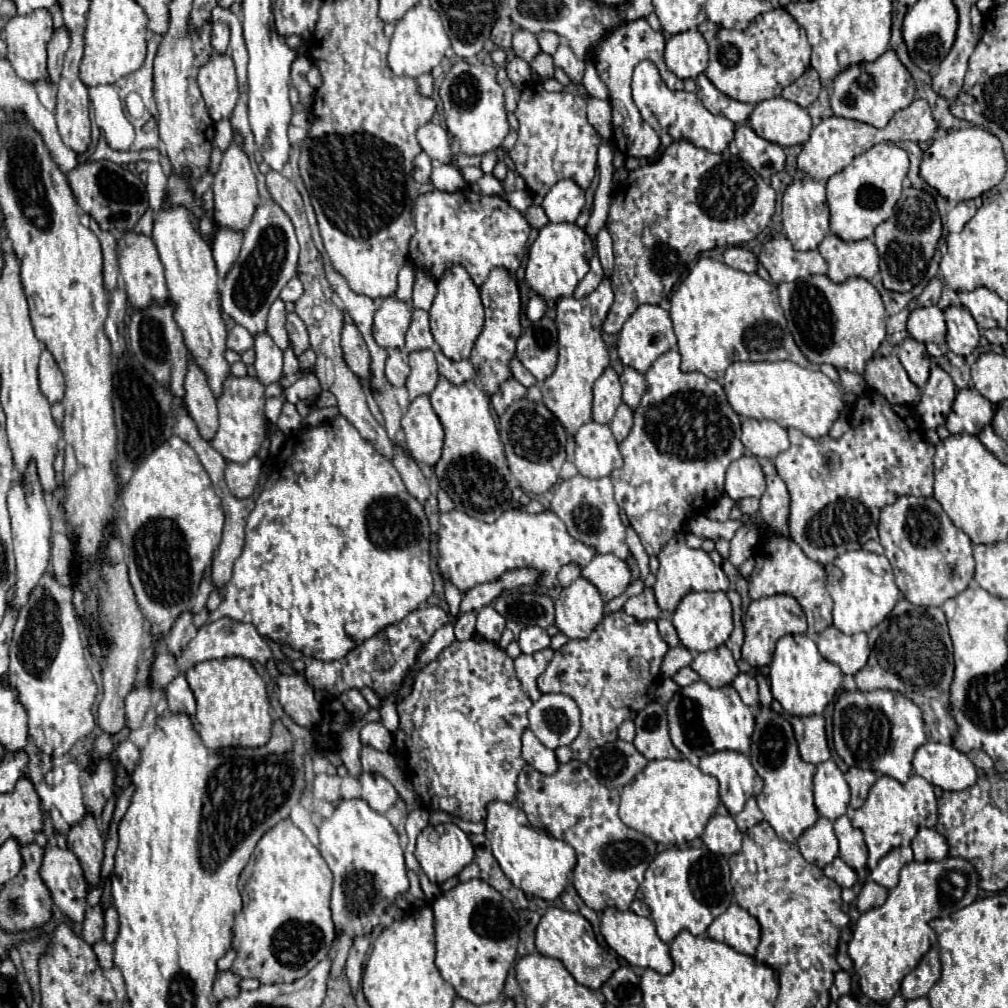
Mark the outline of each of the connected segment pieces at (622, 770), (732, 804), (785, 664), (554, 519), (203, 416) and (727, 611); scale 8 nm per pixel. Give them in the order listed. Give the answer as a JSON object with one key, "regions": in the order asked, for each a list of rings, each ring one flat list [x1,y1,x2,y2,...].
{"regions":[[[618,739,614,743,598,747,592,753,588,767,602,785,622,789,646,767,646,763,648,759,638,753,632,743]],[[714,751,700,759,700,769,720,781,720,799,736,815,750,797,756,797,764,783,754,771,748,755,738,751]],[[784,635,774,651,770,663,772,695,790,715,820,715,834,699,842,685,842,671,838,665,822,659,816,643,806,635]],[[510,509,504,511,494,523,478,521,462,511,440,513,440,541,438,541,438,567,440,573,450,579,462,593,472,589,478,583,490,583,500,577,504,571,520,569,520,567,534,567,542,575,538,579,544,587,558,585,558,571,566,563,578,563,586,567,590,559,596,555,594,547,586,547,578,543,568,531,562,519,552,513,544,511,538,515]],[[190,361,188,365,184,389,186,389,186,399,184,399,186,409,194,419,202,439,210,443,210,439,214,439,218,431,218,409,216,409,216,399,208,387,206,375,194,361]],[[692,591,682,597,678,607,672,611,670,621,678,633,680,645,684,645,688,651,712,651,714,647,724,645,732,633,732,607,724,591]]]}

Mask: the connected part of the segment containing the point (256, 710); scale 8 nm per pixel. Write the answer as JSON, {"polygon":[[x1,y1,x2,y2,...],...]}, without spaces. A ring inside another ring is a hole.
{"polygon":[[248,659,202,661,186,673,186,679,196,697,196,727,208,749,262,747,268,743,272,717,266,683]]}

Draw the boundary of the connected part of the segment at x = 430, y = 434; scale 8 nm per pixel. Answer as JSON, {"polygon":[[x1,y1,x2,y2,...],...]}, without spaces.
{"polygon":[[426,395,410,403,406,415,402,417,402,429,406,433,406,445,412,457,434,467,442,453,444,431]]}

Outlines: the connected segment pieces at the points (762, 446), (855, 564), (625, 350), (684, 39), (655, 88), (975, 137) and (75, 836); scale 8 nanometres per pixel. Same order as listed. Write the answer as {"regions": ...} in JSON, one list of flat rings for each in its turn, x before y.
{"regions":[[[744,419,742,421,742,443,744,447,756,455,774,459,778,453,790,447,786,429,780,427,776,421,768,419]],[[864,549,848,551,826,565,825,572,826,591,834,601,832,625,846,635,854,635,860,631,868,633,870,629,874,629,878,623,882,623,882,619,886,619,900,597,900,591,894,583,892,567,884,555,876,555]],[[640,305,630,319,624,323,620,335,618,335,618,355,624,365,634,367,640,373,646,373,650,365,666,351,676,347,676,335,672,329,670,313,664,311,660,305]],[[684,31,666,41,668,69,680,79,696,79,708,65,708,45,700,31]],[[642,61,636,65,634,79,632,79,632,95,636,107,644,115,644,120,653,128,659,127,659,130,656,130,659,134,668,129,668,133,674,140,690,141,696,147,708,149,712,153,722,153,728,147,728,143,734,139,736,125,730,119,726,119,724,115,712,115,694,93,668,89,656,65,650,61]],[[966,127,948,131,944,137,938,137,926,151,920,165,922,179,944,195,952,205,966,199,976,199,982,193,996,187,1006,175,1006,159,1002,143,996,135,980,129]],[[86,813,80,823,70,827,66,837,68,837,68,849,80,859,86,881,92,887,98,885,100,867,104,859,104,839,98,831,94,815]]]}

